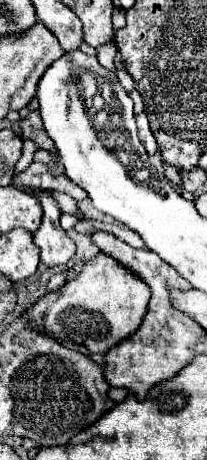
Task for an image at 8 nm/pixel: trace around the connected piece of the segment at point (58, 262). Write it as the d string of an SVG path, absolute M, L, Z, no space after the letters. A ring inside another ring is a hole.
M39 190L33 192L33 194L39 198L39 202L41 202L41 206L43 206L43 212L45 212L45 214L43 214L41 228L33 234L33 240L35 240L35 244L37 244L39 250L41 250L41 262L43 262L47 268L63 266L63 264L67 264L67 262L73 258L77 246L75 246L75 242L65 234L65 230L59 226L59 216L61 216L61 212L59 212L55 200L49 198L47 194L39 192Z

